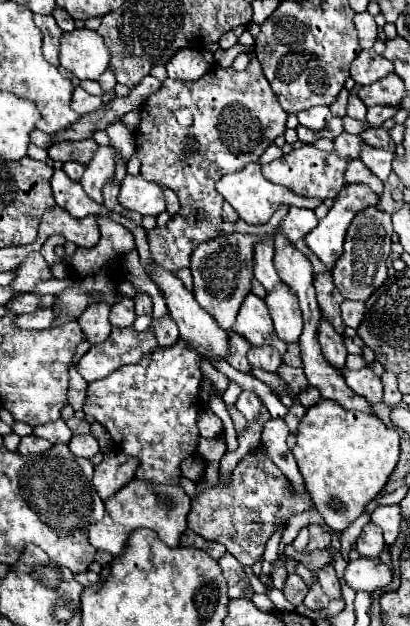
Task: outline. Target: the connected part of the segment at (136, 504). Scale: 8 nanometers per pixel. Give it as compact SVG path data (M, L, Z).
M133 478L127 482L117 494L113 494L105 502L105 516L101 522L87 528L89 542L97 550L107 550L113 556L119 556L125 548L127 534L137 528L151 528L157 532L157 536L171 548L179 546L179 538L183 530L187 528L187 512L191 510L191 498L183 492L181 486L163 486L163 484L145 484L143 480Z

